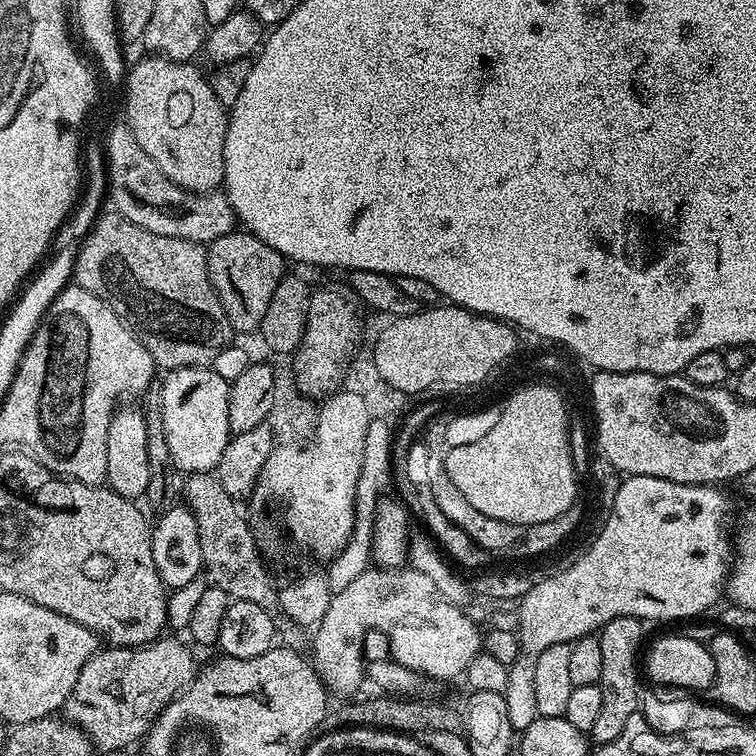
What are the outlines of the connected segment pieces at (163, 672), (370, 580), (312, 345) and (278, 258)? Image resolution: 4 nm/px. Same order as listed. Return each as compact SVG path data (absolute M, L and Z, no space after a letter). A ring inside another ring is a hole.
M161 638L150 644L143 644L140 648L101 647L82 666L72 693L63 704L63 715L84 731L97 753L116 752L119 748L130 747L135 740L136 743L143 741L165 706L191 682L198 671L198 663L196 664L195 658L192 657L193 649L185 644Z
M369 567L358 574L350 586L333 595L326 614L319 624L315 625L310 636L310 648L312 644L311 659L314 661L316 673L329 693L337 692L340 696L348 696L351 692L358 691L360 683L365 683L366 680L363 636L368 628L377 628L389 636L391 659L402 666L420 673L425 678L434 676L440 680L452 680L455 676L463 677L466 666L470 666L470 661L482 651L481 629L476 629L475 622L464 612L467 611L461 605L446 602L446 598L438 594L438 586L434 586L433 580L426 578L426 574L414 567Z
M347 283L328 284L313 291L302 342L291 357L296 388L303 396L320 402L341 391L340 376L348 372L348 352L359 346L360 335L364 332L363 314L358 294Z
M221 231L220 237L206 248L208 277L222 302L222 310L226 310L226 318L230 318L233 333L259 329L262 318L266 318L266 306L270 306L275 288L286 274L286 261L281 252L274 250L274 246L266 246L252 232L239 231Z

